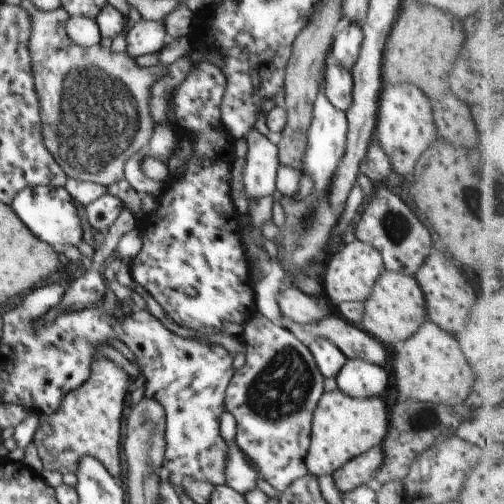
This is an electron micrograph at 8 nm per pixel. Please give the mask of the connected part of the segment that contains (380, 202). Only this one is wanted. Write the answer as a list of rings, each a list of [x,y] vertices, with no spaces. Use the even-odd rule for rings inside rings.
[[[376,186],[368,206],[364,208],[362,220],[356,226],[356,238],[359,241],[371,244],[382,255],[385,269],[400,274],[415,276],[418,268],[430,256],[430,232],[428,228],[416,218],[416,214],[404,204],[399,196],[386,188]]]

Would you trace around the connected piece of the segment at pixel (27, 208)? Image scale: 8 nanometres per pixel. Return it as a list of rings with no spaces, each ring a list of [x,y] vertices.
[[[35,186],[24,188],[19,192],[11,203],[16,216],[28,226],[28,230],[52,245],[56,252],[63,252],[64,246],[79,246],[82,242],[83,229],[73,198],[68,194],[65,187],[54,188],[53,186]]]

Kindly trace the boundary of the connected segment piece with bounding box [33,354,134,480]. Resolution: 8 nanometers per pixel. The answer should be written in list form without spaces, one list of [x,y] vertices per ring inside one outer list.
[[[96,356],[90,366],[90,378],[74,392],[62,398],[62,406],[50,414],[40,416],[34,444],[44,470],[68,474],[78,470],[80,458],[90,456],[99,460],[114,478],[121,478],[120,428],[125,397],[130,394],[133,379],[109,358]]]

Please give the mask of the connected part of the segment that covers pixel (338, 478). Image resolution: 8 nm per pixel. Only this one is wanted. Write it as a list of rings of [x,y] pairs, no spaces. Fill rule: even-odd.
[[[374,447],[349,460],[331,477],[334,478],[334,484],[340,492],[349,493],[358,486],[373,483],[372,476],[382,466],[382,462],[384,462],[383,451]]]

